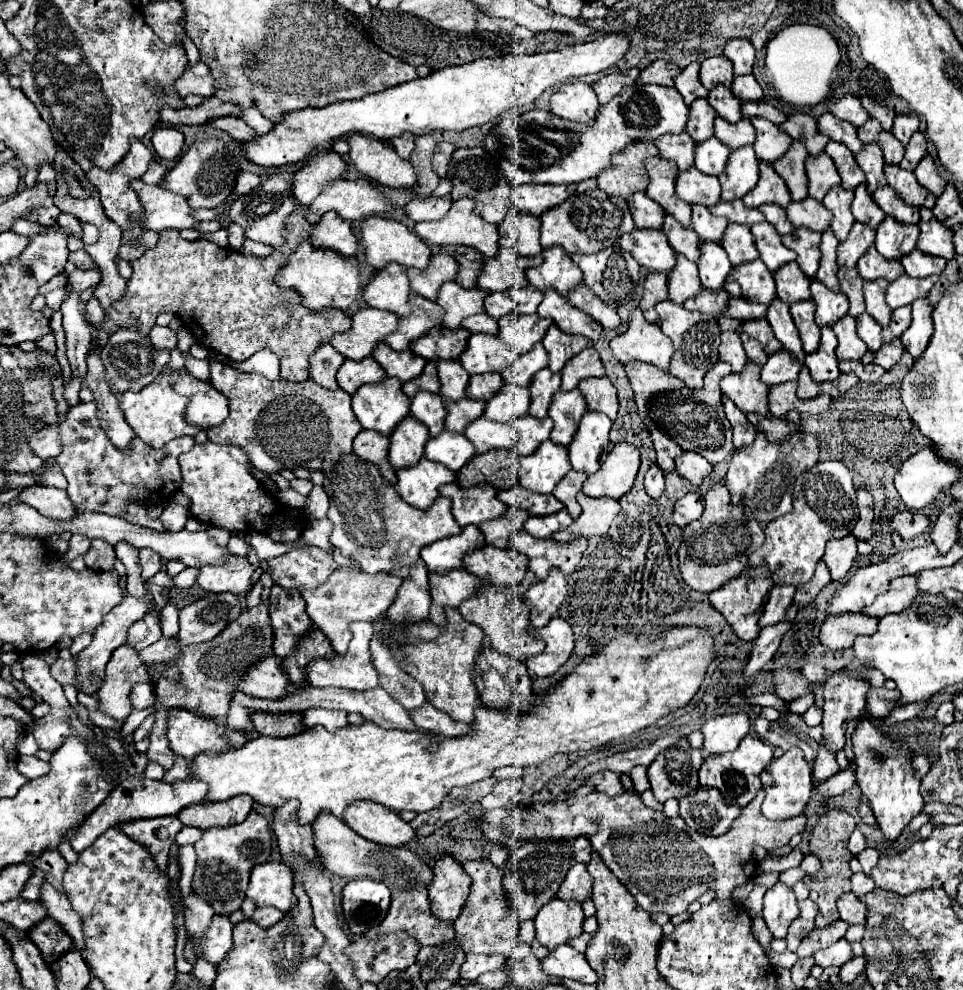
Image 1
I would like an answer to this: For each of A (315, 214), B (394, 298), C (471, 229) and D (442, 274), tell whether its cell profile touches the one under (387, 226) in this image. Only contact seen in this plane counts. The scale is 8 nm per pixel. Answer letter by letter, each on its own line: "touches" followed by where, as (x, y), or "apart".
A: touches (370, 216)
B: touches (391, 262)
C: touches (419, 236)
D: touches (423, 268)

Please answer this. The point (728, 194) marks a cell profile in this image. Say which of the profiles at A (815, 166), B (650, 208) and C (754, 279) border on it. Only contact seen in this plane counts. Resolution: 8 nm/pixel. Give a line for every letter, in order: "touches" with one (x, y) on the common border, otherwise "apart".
A: apart
B: apart
C: apart

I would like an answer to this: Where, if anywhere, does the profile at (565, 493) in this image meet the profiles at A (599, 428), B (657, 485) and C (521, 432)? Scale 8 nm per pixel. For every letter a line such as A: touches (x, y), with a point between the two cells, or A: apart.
A: touches (580, 471)
B: apart
C: apart

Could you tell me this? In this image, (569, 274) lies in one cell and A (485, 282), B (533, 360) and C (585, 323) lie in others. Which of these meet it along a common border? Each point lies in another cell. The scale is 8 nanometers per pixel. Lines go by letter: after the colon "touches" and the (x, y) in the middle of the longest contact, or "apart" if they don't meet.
A: touches (532, 267)
B: apart
C: touches (555, 289)

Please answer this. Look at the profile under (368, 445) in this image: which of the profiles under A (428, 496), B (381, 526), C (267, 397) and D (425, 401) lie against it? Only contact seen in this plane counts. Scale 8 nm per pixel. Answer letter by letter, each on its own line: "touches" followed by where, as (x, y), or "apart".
A: touches (396, 476)
B: touches (375, 465)
C: touches (353, 439)
D: apart

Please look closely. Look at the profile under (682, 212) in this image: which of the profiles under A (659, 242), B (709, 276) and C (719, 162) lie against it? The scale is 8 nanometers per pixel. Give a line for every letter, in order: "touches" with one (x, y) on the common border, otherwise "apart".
A: apart
B: apart
C: apart

